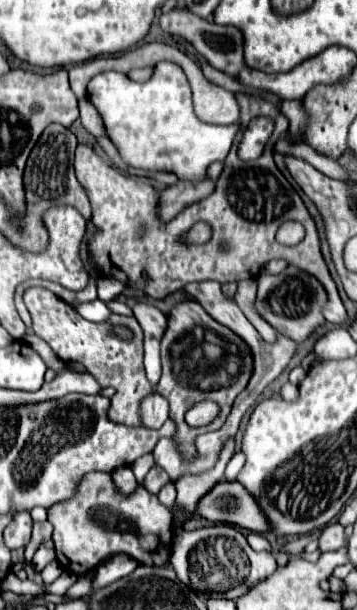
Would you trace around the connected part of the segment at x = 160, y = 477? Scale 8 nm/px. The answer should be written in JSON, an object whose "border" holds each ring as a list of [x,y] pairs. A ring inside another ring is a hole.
{"border":[[[152,466],[149,471],[149,481],[143,485],[149,492],[158,494],[160,488],[168,482],[170,482],[170,476],[166,474],[166,470],[162,470],[159,466]]]}

